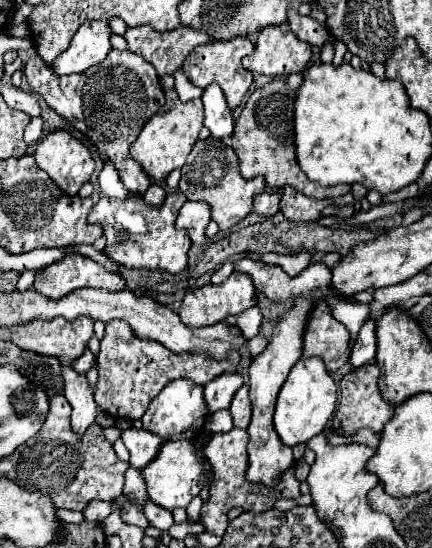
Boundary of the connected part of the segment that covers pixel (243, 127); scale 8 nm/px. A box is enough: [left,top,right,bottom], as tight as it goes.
[231,79,351,199]

